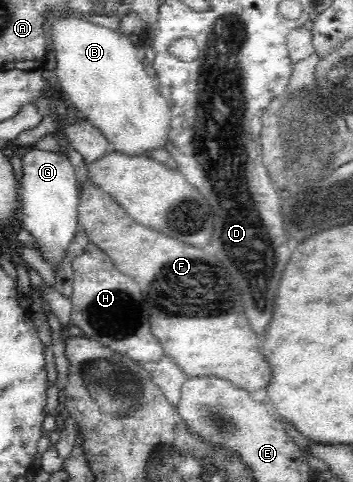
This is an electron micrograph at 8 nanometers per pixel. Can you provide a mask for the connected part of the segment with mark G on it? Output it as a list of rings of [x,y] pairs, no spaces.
[[[29,146],[21,157],[23,176],[20,179],[21,196],[24,205],[24,227],[36,238],[40,244],[38,250],[54,269],[62,262],[66,249],[78,228],[77,208],[78,192],[76,185],[76,169],[69,158],[63,152],[40,150]]]

